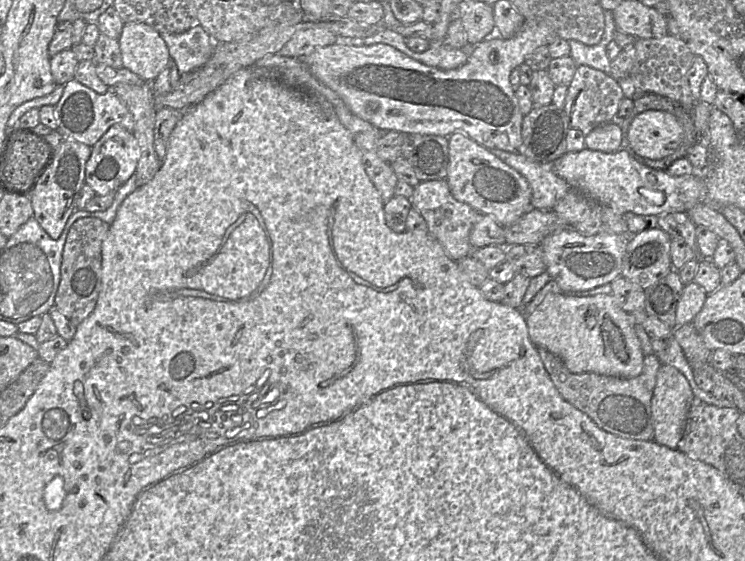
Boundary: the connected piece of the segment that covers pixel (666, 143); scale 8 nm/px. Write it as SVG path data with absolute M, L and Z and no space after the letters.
M650 110L630 117L628 141L639 156L652 160L663 159L682 142L684 127L671 113Z

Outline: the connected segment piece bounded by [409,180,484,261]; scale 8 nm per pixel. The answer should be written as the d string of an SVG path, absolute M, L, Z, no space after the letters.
M446 180L420 181L414 186L409 198L412 207L419 211L428 226L428 234L444 249L448 257L454 261L469 256L473 250L470 243L470 232L473 225L481 219L483 213L470 205L456 200L450 192Z

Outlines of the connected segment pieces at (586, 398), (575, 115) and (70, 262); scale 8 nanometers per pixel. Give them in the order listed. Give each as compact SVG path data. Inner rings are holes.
M538 348L555 387L561 396L574 407L588 415L600 428L622 438L653 441L654 424L651 411L653 391L640 378L607 376L598 373L572 373L563 361L544 348Z
M582 65L577 67L567 88L563 110L570 128L579 129L586 135L602 124L615 121L623 98L623 91L615 79L602 71Z
M84 217L75 221L67 234L54 306L75 326L87 318L95 308L101 290L102 242L109 227L109 224L99 218Z

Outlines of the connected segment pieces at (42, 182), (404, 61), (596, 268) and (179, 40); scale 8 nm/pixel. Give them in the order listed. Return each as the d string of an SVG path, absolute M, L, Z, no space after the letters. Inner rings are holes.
M64 138L57 147L50 147L50 162L43 167L28 195L33 217L54 240L60 237L68 218L77 211L76 195L85 184L85 165L90 155L90 146L72 138Z
M524 20L520 30L510 39L503 39L496 34L488 37L479 44L475 45L475 49L468 60L461 67L452 70L441 70L436 67L425 65L406 54L400 52L396 48L386 44L373 45L355 45L349 41L340 41L332 45L318 47L311 54L302 57L302 60L310 73L323 85L336 92L344 101L349 110L357 117L372 124L381 131L400 131L408 134L420 135L437 135L448 137L453 133L463 133L489 150L503 150L511 153L518 151L521 146L522 139L522 114L518 100L514 93L514 87L510 84L510 74L513 70L525 62L526 57L531 54L536 48L543 45L549 45L558 38L552 25L546 20ZM496 53L495 62L491 62L490 54Z
M569 228L549 234L540 243L546 272L564 291L591 290L600 285L610 284L621 276L626 246L633 235L629 230L622 234L583 235Z
M198 23L182 33L160 35L181 75L201 68L212 56L215 41Z

